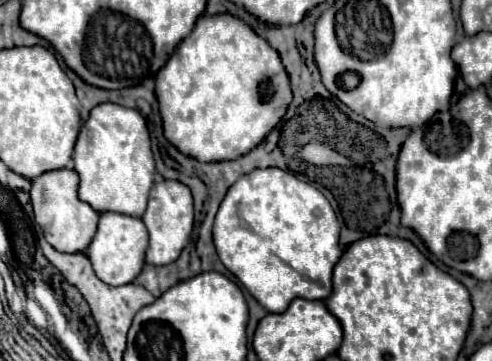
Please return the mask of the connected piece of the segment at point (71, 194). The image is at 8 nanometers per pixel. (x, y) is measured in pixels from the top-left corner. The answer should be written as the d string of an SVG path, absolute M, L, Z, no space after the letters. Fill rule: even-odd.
M69 168L43 172L41 176L33 178L31 184L33 184L31 186L31 204L35 210L35 220L41 226L45 240L55 250L61 250L67 254L85 252L97 230L99 212L95 212L87 202L81 202L77 198L77 184L79 184L77 172Z

